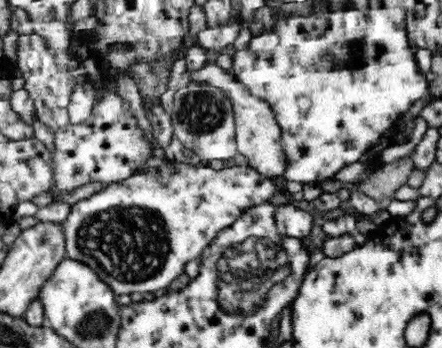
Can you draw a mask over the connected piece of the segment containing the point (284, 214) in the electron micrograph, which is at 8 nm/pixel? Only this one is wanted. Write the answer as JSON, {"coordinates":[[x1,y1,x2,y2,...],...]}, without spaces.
{"coordinates":[[290,201,275,208,274,221,280,235,300,240,310,235,315,223,308,212,292,206]]}

